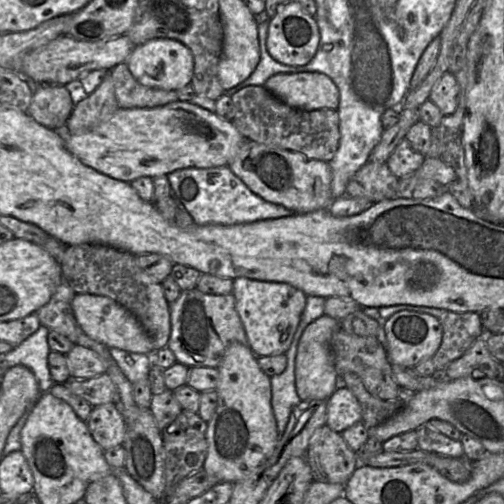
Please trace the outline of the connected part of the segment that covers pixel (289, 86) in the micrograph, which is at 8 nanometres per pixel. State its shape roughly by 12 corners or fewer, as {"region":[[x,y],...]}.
{"region":[[320,72],[279,73],[263,86],[300,110],[337,109]]}

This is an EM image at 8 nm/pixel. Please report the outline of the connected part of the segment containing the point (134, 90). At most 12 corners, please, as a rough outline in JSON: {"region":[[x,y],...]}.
{"region":[[128,65],[110,70],[118,108],[153,108],[176,91],[140,84]]}

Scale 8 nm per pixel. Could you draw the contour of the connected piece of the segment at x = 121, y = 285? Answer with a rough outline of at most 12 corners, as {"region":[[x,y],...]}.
{"region":[[67,245],[63,280],[130,311],[154,352],[167,347],[170,303],[135,255]]}

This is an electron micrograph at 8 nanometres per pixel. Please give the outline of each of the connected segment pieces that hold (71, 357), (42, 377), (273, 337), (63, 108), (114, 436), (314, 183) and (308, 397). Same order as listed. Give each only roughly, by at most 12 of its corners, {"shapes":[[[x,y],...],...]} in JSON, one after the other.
{"shapes":[[[75,345],[66,354],[71,380],[106,372],[93,350]],[[47,327],[5,354],[9,368],[34,373],[42,393],[55,384],[47,365]],[[232,280],[257,357],[286,354],[306,294],[288,283]],[[38,84],[27,112],[61,131],[73,107],[65,85]],[[113,402],[92,407],[86,424],[104,451],[122,444],[125,421]],[[246,139],[228,167],[291,213],[329,209],[329,162]],[[322,315],[300,337],[301,401],[327,401],[338,373],[330,340],[340,321]]]}

